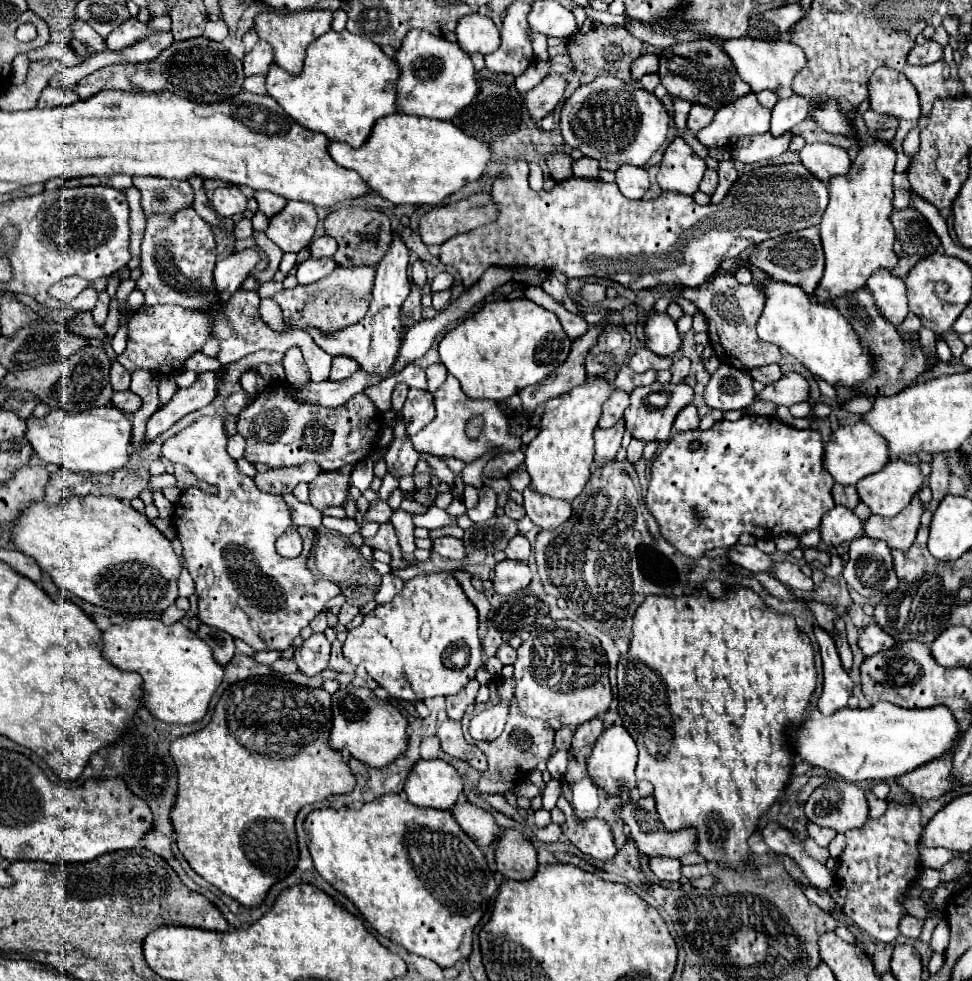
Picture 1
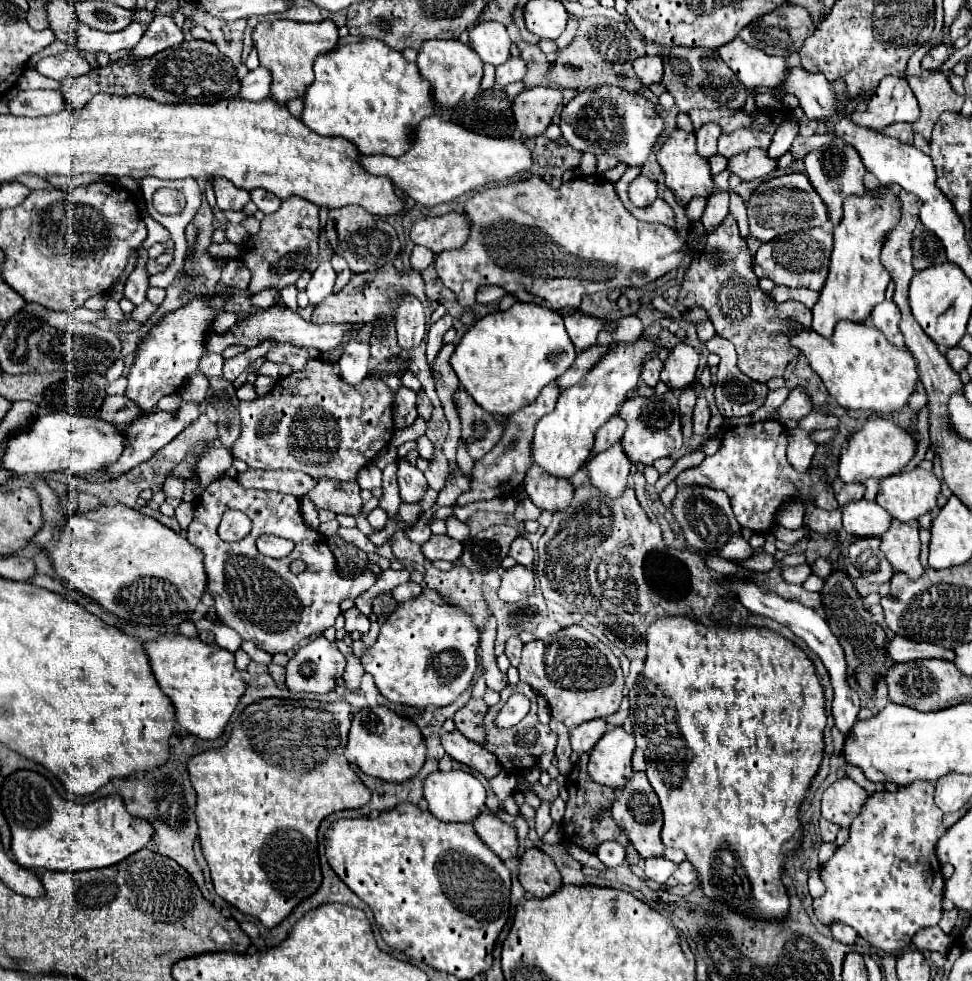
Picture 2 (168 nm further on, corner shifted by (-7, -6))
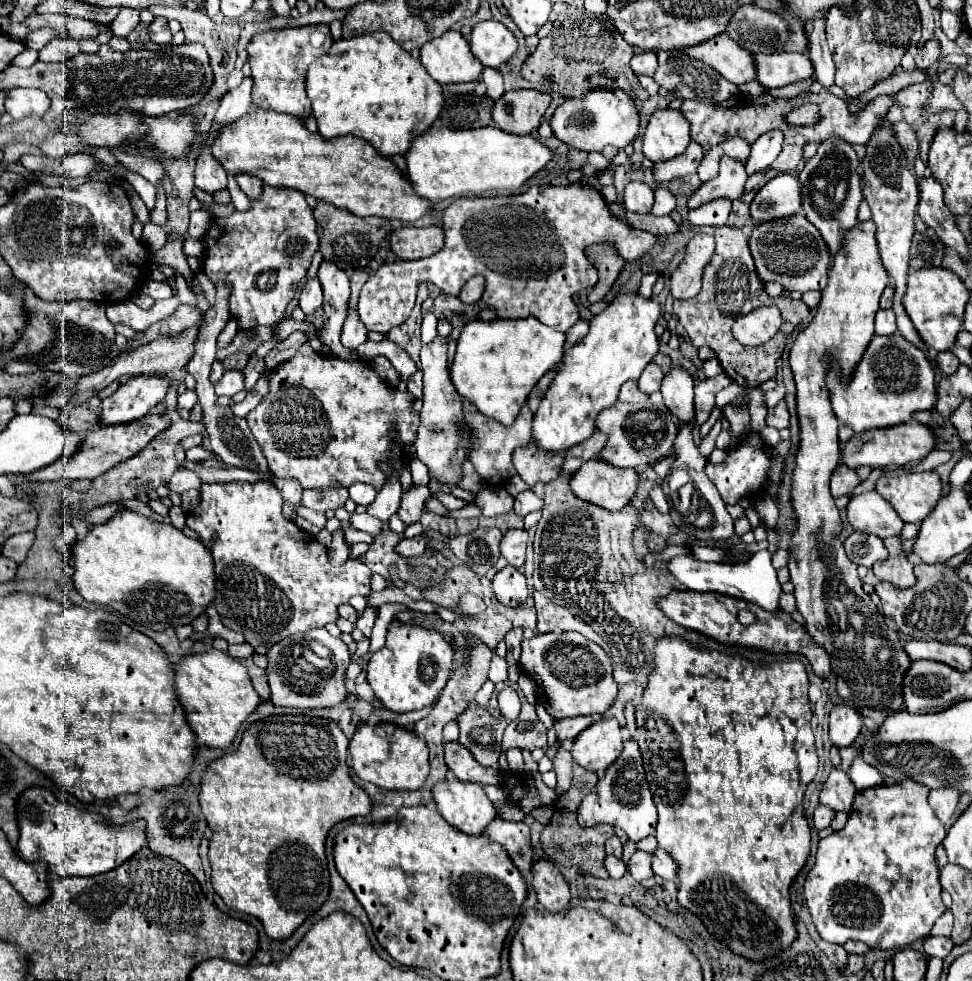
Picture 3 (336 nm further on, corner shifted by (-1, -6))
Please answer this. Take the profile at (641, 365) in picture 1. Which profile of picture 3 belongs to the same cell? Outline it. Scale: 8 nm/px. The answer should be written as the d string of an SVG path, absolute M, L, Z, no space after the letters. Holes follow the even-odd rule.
M649 362L647 368L643 370L641 378L639 378L639 390L645 392L645 394L653 394L653 392L657 392L661 388L663 378L665 378L663 370L655 362Z

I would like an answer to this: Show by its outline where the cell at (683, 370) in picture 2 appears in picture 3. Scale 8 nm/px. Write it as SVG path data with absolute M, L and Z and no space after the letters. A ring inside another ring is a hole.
M671 368L665 374L661 394L665 406L679 422L689 422L691 426L695 424L693 378L683 368Z

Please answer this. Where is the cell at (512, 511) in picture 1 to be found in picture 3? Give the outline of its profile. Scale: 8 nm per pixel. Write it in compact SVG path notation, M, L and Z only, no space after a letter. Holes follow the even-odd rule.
M525 490L521 494L515 496L515 514L519 516L527 516L533 510L541 510L543 508L543 500L533 492L533 490Z

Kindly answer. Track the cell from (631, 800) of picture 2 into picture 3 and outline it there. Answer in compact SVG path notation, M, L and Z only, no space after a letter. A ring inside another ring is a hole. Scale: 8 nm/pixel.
M635 740L625 742L621 758L617 758L617 762L613 762L613 766L609 766L609 770L603 772L595 790L589 796L585 796L585 800L579 806L577 820L581 826L611 824L611 826L623 828L633 842L639 842L641 838L653 834L657 824L657 808L653 804L653 796L645 780L645 768L643 768L641 752Z

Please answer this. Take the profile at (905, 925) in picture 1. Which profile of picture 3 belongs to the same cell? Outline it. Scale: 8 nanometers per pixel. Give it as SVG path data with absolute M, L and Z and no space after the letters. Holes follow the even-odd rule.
M929 936L925 940L925 954L927 956L937 956L937 958L945 958L953 948L951 938L945 936Z

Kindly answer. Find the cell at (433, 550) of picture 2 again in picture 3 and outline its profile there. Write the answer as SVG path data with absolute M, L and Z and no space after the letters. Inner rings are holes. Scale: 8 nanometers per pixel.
M425 536L403 538L403 540L397 544L397 548L395 548L395 552L401 554L401 556L405 556L405 558L409 558L409 556L421 556L425 550L427 550L427 540L425 540Z

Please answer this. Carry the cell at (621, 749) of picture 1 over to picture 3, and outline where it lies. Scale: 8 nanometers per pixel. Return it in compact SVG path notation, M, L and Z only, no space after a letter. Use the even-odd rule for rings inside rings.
M599 718L577 734L571 754L573 760L593 772L603 772L623 750L621 726L615 718Z

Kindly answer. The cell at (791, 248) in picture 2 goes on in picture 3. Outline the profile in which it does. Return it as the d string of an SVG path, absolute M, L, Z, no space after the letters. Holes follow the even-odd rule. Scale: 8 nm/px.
M801 214L793 218L777 218L775 222L763 222L755 226L749 236L749 250L755 260L757 274L763 282L779 282L787 292L823 290L829 272L829 250L819 230Z

